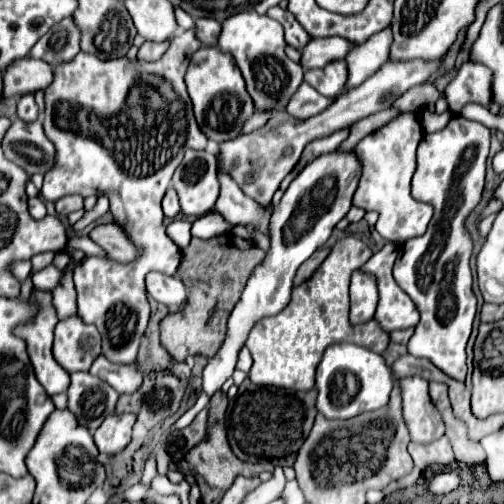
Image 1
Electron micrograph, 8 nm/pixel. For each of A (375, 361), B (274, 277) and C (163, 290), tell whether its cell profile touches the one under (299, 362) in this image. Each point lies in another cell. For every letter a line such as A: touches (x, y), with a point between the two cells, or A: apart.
A: touches (322, 356)
B: touches (270, 316)
C: apart

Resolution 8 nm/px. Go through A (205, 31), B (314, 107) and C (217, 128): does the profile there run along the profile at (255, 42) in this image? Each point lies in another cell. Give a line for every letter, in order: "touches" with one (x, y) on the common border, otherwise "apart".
A: touches (220, 34)
B: touches (293, 95)
C: touches (240, 73)

